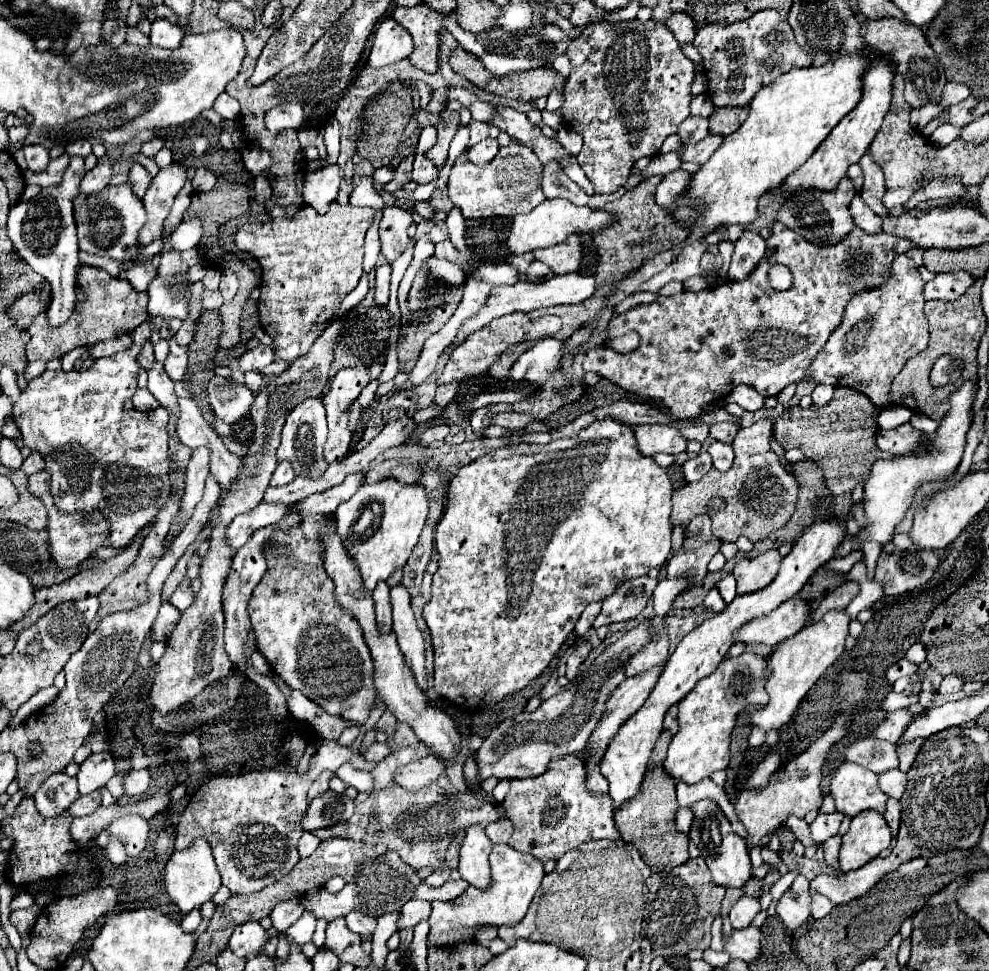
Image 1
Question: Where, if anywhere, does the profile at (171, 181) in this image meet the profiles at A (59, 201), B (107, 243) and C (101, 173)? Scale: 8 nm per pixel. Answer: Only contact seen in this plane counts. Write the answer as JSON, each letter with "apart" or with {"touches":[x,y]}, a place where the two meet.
{"A":"apart","B":{"touches":[144,223]},"C":"apart"}

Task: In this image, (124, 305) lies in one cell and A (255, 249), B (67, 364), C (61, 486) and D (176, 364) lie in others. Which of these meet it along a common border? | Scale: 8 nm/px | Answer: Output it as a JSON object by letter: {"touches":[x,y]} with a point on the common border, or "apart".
{"A":"apart","B":{"touches":[71,349]},"C":{"touches":[136,327]},"D":"apart"}

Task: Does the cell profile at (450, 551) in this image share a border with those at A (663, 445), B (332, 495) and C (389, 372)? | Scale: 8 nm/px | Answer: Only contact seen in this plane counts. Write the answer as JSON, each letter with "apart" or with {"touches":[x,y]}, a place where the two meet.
{"A":{"touches":[636,445]},"B":"apart","C":"apart"}

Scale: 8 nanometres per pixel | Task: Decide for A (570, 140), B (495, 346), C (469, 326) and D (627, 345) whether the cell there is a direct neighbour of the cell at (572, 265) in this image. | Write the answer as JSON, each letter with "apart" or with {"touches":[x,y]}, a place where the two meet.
{"A":"apart","B":"apart","C":{"touches":[566,273]},"D":"apart"}

